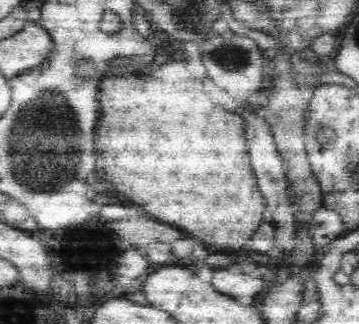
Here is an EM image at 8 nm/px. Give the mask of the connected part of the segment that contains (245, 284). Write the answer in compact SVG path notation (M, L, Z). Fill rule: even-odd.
M235 268L235 272L229 270L215 270L212 276L215 290L221 294L227 294L231 298L241 298L242 296L257 296L261 292L263 279L257 274L245 274Z

